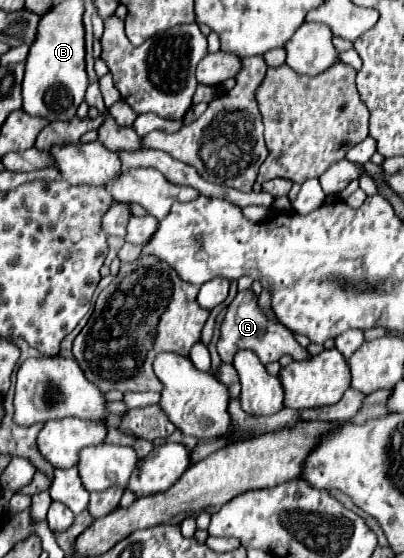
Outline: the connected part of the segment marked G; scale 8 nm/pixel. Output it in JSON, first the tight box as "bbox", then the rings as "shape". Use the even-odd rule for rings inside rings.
{"bbox":[216,290,310,364],"shape":[[[252,290],[238,292],[238,296],[228,306],[228,312],[226,312],[226,318],[222,322],[220,332],[222,332],[222,336],[220,336],[216,348],[218,348],[220,360],[224,364],[232,364],[234,354],[238,350],[242,350],[242,348],[244,350],[252,350],[260,358],[262,364],[276,362],[276,360],[280,360],[286,354],[292,356],[294,360],[306,360],[306,358],[310,358],[310,352],[296,342],[294,334],[290,330],[286,330],[286,326],[282,326],[278,320],[266,316],[266,312],[258,306],[258,296]]]}

